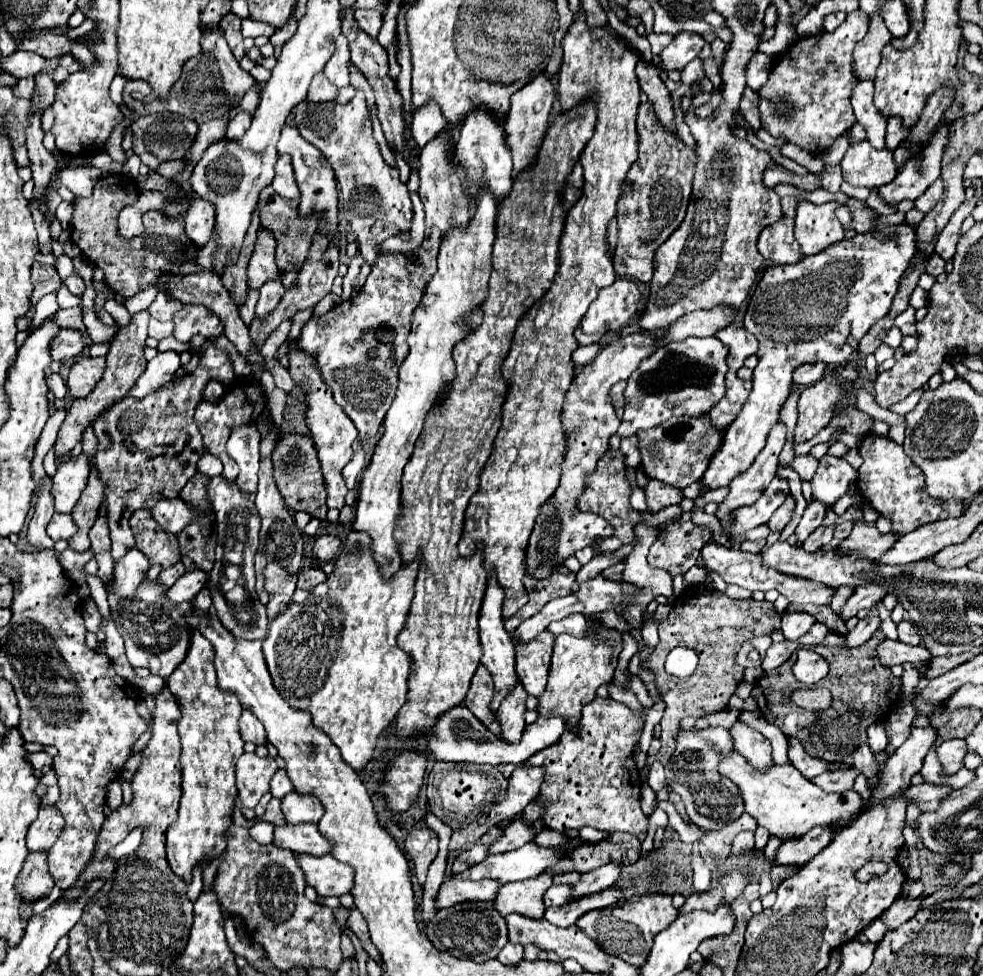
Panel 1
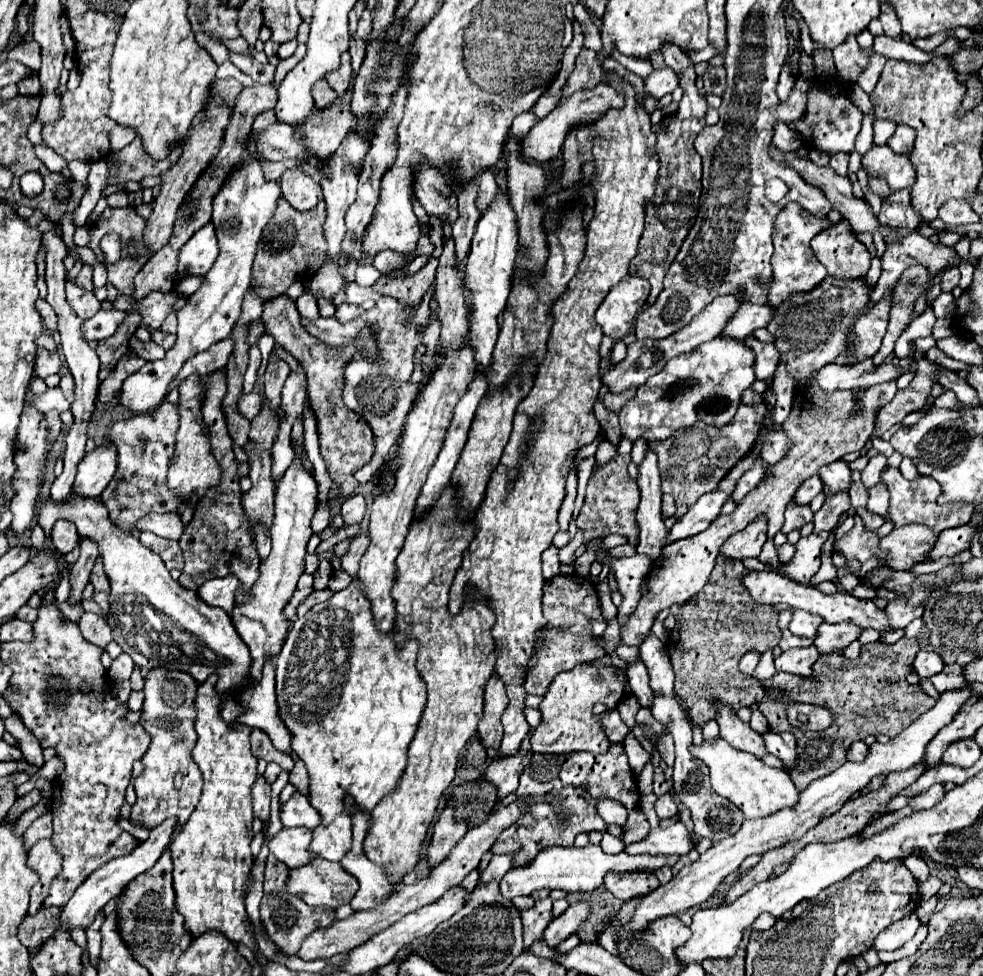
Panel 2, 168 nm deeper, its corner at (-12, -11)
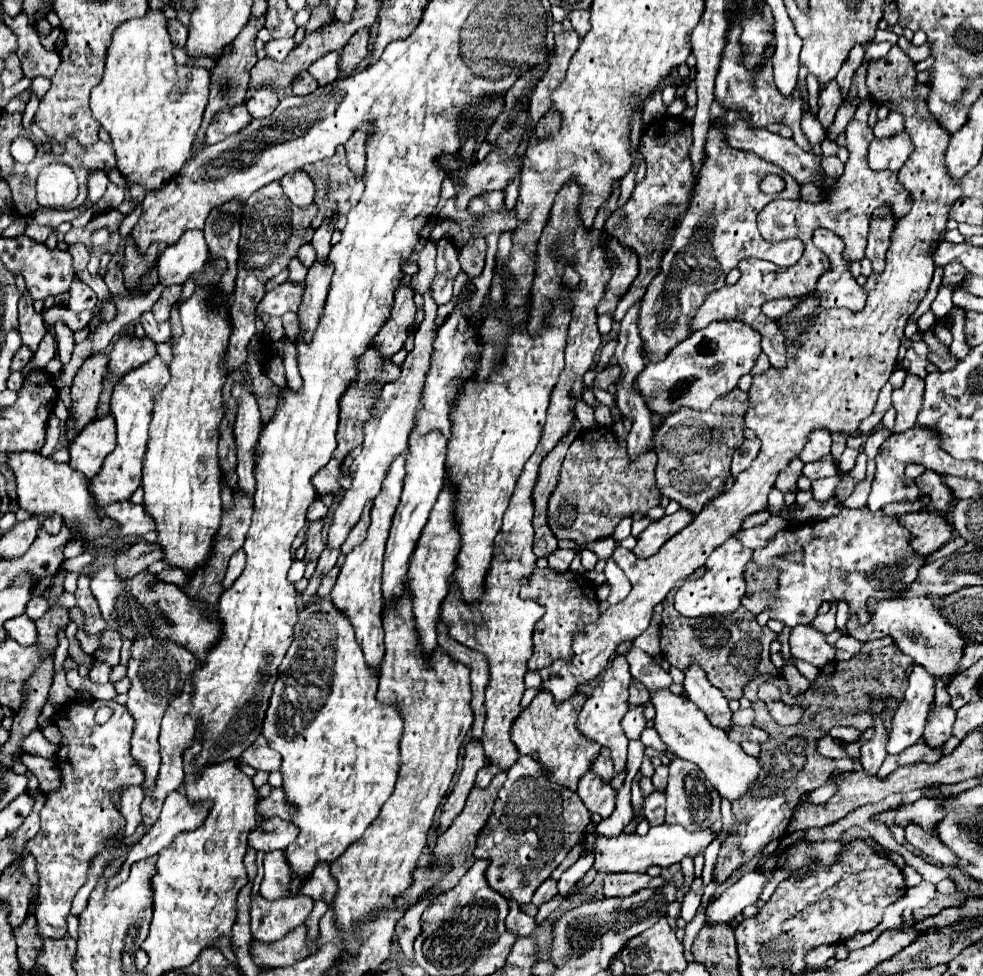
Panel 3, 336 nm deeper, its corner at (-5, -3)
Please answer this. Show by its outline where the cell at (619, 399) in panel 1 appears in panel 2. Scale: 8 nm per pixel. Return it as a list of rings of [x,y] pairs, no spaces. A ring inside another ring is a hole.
[[[630,388],[630,390],[622,392],[622,394],[606,394],[602,402],[604,402],[606,410],[610,410],[610,412],[620,412],[620,408],[622,408],[628,400],[632,400],[634,394],[636,394],[636,390]]]

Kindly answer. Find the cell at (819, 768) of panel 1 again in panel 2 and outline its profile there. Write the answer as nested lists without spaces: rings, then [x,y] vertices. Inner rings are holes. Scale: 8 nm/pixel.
[[[764,732],[762,738],[766,740],[766,748],[770,754],[784,760],[788,768],[798,768],[798,750],[796,750],[796,738],[792,732]]]

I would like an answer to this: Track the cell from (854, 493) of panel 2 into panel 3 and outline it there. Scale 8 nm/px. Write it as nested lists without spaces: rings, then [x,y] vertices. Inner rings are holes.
[[[832,433],[831,437],[833,438],[832,446],[831,446],[831,453],[833,457],[835,458],[835,462],[837,464],[839,474],[842,474],[841,470],[839,469],[839,458],[846,448],[847,439],[845,438],[847,437],[841,433]]]

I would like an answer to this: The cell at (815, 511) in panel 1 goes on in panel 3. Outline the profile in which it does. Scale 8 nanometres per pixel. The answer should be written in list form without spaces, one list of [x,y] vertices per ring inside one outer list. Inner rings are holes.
[[[833,476],[833,478],[821,478],[821,480],[813,480],[811,482],[811,492],[813,492],[813,498],[823,502],[827,498],[831,498],[835,494],[835,486],[839,484],[839,476]]]

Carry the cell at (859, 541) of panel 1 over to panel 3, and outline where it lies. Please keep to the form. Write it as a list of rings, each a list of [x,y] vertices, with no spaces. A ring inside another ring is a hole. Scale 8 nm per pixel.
[[[921,510],[915,514],[903,514],[901,524],[913,534],[911,546],[917,554],[929,556],[953,538],[953,526],[947,516],[937,510]]]

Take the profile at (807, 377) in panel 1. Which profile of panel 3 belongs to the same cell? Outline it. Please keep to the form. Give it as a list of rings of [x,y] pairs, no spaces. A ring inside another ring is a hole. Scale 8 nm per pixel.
[[[911,348],[907,350],[907,356],[905,356],[905,360],[903,360],[905,372],[909,372],[909,374],[913,374],[913,376],[917,376],[917,378],[925,378],[925,376],[927,376],[927,372],[925,372],[925,366],[927,366],[927,364],[929,364],[929,362],[927,362],[925,356],[917,356]]]

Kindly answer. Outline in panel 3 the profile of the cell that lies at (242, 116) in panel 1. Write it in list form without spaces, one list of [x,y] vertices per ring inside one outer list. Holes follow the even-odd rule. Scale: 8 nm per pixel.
[[[257,88],[249,94],[245,106],[253,118],[267,118],[279,104],[279,94],[273,88]]]

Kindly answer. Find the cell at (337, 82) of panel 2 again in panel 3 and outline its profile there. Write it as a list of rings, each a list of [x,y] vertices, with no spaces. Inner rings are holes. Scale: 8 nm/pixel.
[[[337,52],[325,54],[323,58],[315,60],[307,72],[319,82],[319,86],[331,84],[333,80],[339,78],[339,54]]]

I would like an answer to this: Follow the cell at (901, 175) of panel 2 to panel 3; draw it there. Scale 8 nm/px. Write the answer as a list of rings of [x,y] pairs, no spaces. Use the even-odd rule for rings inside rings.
[[[901,132],[897,136],[873,140],[869,144],[869,166],[873,170],[893,170],[899,172],[899,168],[907,162],[907,158],[913,152],[913,142],[907,132]]]

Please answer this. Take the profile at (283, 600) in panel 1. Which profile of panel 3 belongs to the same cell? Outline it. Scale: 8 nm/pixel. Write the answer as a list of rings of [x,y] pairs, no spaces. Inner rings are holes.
[[[335,566],[329,574],[323,576],[321,586],[319,586],[319,596],[329,596],[331,588],[333,588],[333,584],[335,584],[335,580],[337,580],[337,574],[339,574],[339,566]]]

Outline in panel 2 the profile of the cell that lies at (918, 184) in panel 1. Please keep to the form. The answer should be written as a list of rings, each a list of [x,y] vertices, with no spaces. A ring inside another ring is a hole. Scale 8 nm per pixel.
[[[900,190],[900,192],[894,192],[892,196],[888,196],[888,200],[882,202],[878,220],[884,226],[888,224],[892,228],[898,228],[900,236],[906,236],[908,232],[912,232],[920,222],[920,214],[912,208],[910,190]]]

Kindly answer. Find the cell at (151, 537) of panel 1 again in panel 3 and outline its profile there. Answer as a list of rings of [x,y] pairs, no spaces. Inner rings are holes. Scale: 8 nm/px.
[[[141,540],[117,556],[115,572],[121,578],[133,578],[141,570],[147,570],[147,566],[151,566],[153,562],[161,560],[161,556],[163,554],[161,554],[161,548],[157,544]]]

